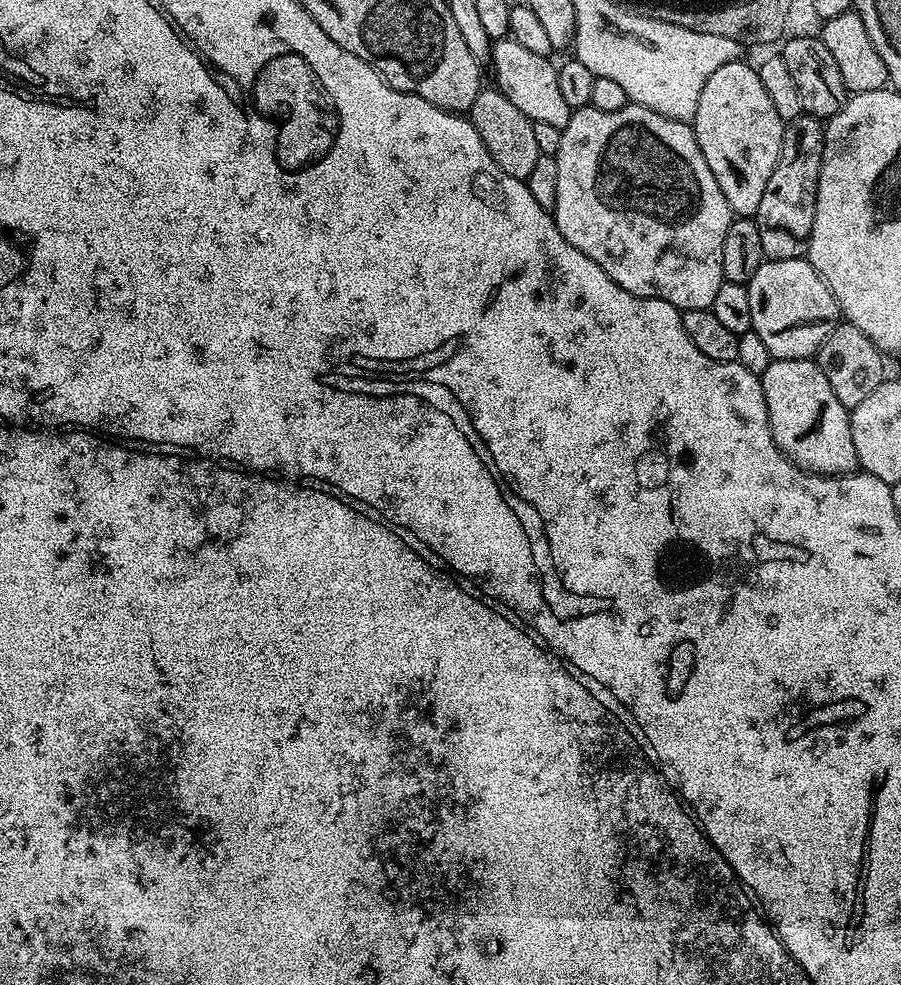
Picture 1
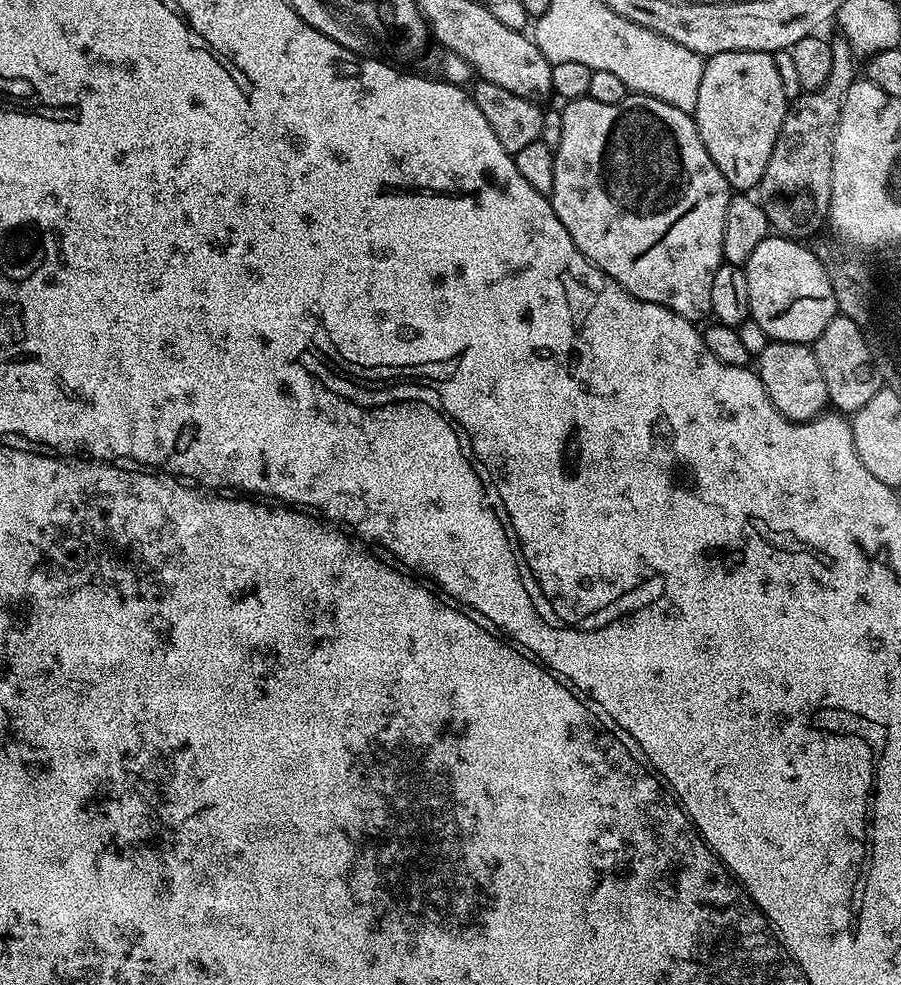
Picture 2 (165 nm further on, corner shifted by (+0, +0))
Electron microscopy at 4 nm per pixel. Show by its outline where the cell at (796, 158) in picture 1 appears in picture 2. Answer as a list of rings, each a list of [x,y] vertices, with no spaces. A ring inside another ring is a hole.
[[[842,38],[833,39],[831,46],[830,78],[826,78],[826,82],[818,90],[804,92],[789,103],[788,113],[782,122],[782,130],[778,134],[776,145],[770,154],[770,162],[766,166],[766,174],[758,185],[758,199],[764,205],[769,229],[775,235],[785,236],[787,240],[804,242],[807,241],[807,236],[815,237],[825,227],[828,218],[832,181],[832,143],[836,137],[836,127],[840,121],[840,111],[848,88],[858,79],[855,68],[857,61],[850,46]]]

